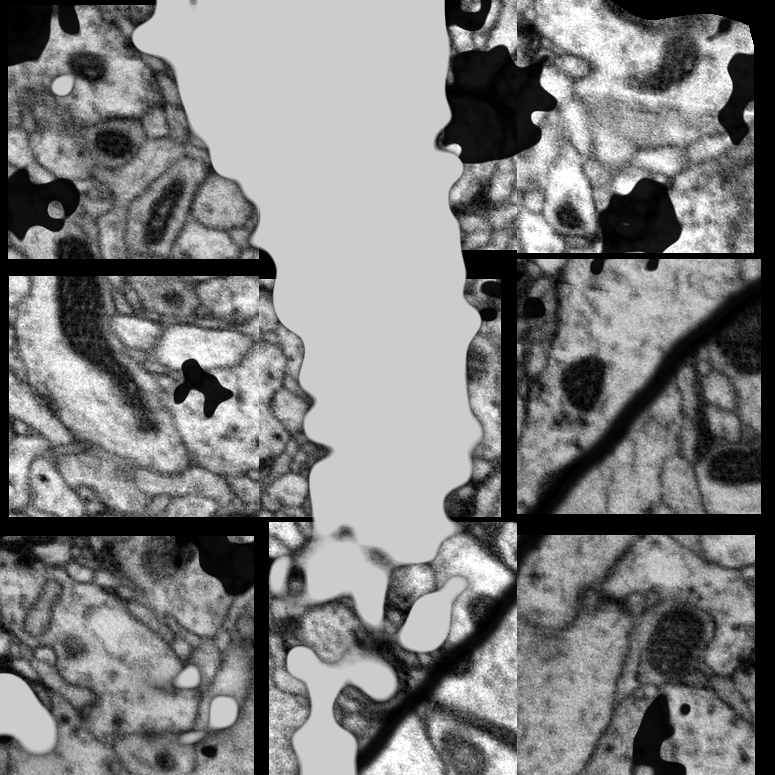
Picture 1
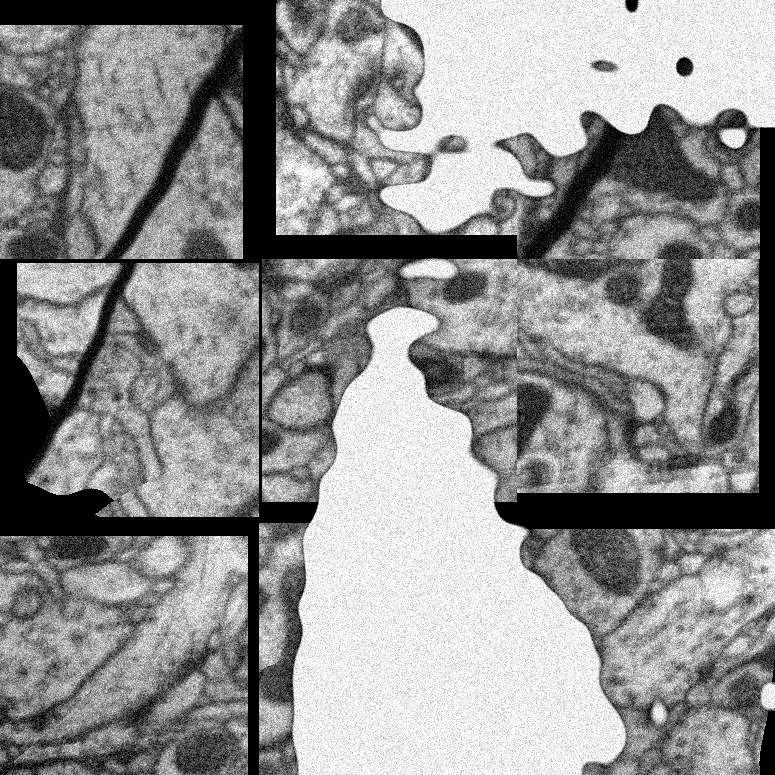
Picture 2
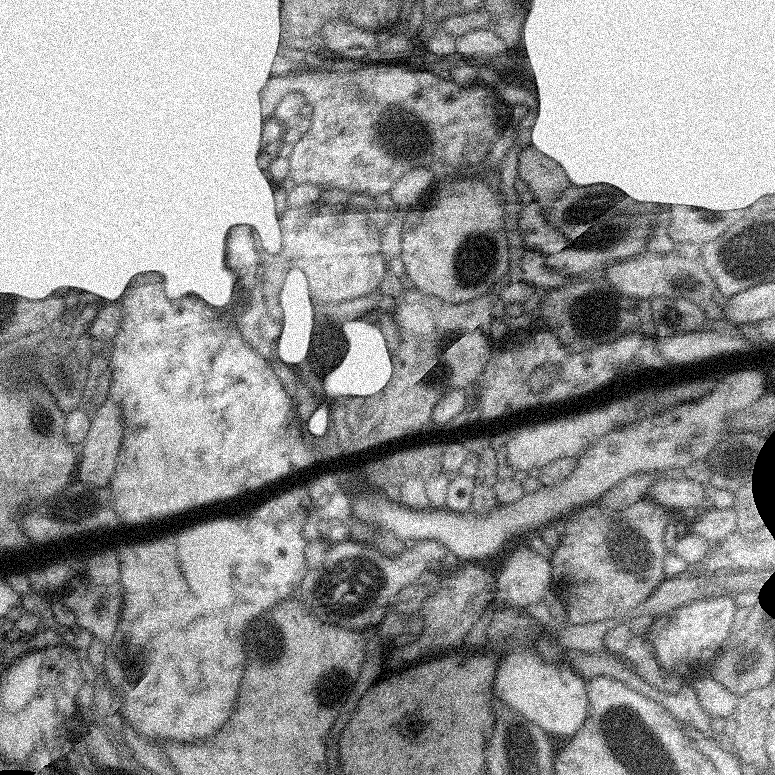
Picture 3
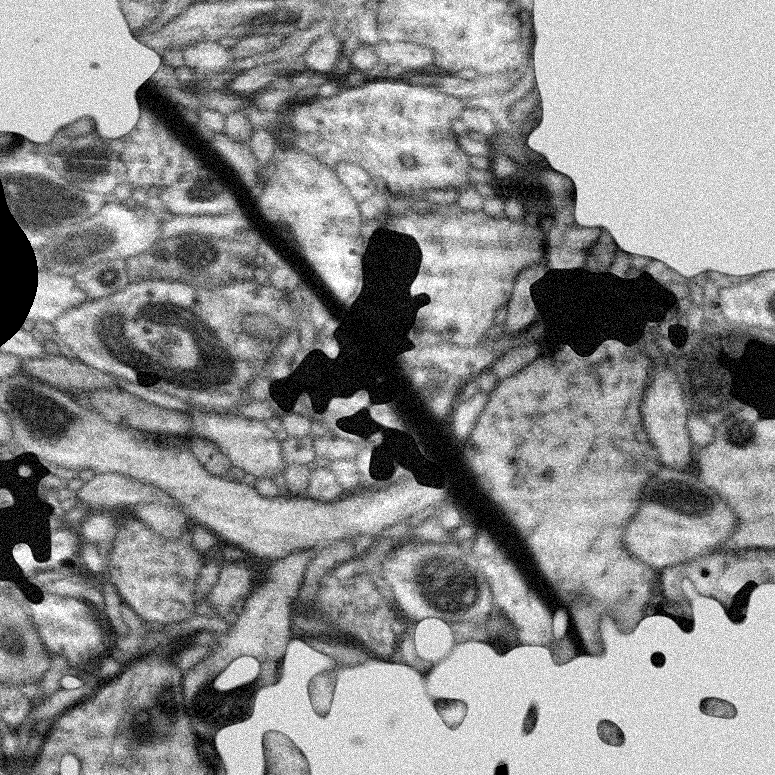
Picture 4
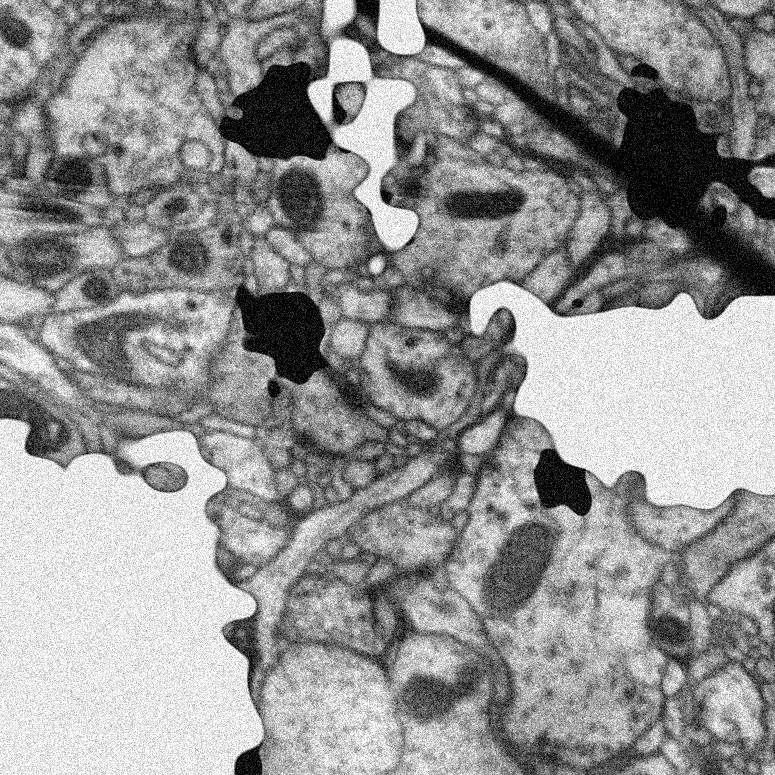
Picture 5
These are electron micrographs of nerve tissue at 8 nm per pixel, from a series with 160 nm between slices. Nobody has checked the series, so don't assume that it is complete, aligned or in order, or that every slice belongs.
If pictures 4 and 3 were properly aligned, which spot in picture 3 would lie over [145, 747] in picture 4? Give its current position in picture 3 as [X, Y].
[621, 752]

